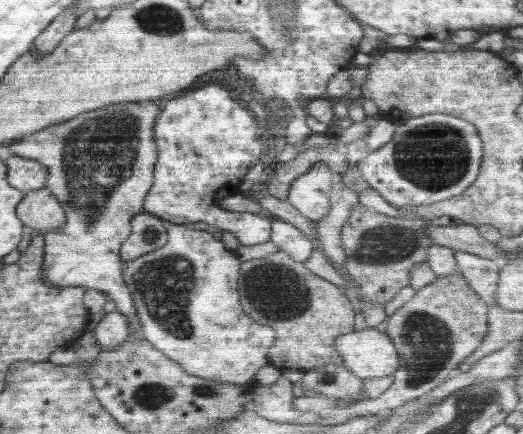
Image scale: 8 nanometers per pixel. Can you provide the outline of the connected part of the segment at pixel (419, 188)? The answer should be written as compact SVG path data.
M432 113L403 121L393 139L359 161L363 180L396 208L421 206L461 195L480 171L483 142L468 120L445 113Z

